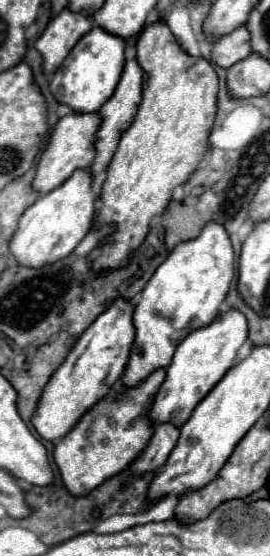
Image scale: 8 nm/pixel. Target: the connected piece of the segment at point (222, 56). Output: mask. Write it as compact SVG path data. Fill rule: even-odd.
M239 26L231 34L225 34L213 44L211 58L215 64L229 68L235 62L247 58L249 54L251 54L251 34L247 34L247 26Z

